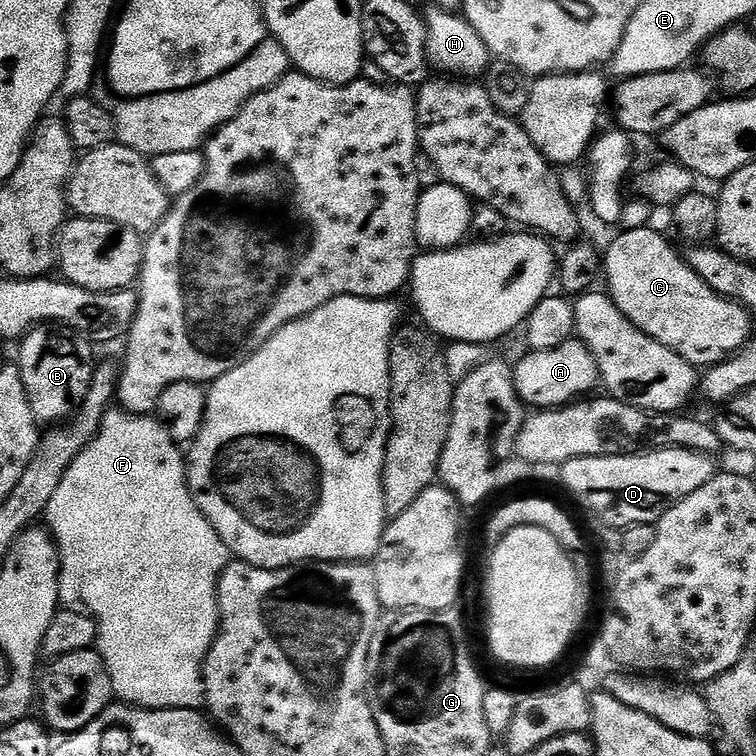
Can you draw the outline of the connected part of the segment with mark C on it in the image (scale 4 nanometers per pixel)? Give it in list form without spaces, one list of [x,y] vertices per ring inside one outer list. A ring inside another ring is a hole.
[[[649,226],[621,231],[608,252],[606,248],[602,276],[606,284],[608,280],[607,295],[634,327],[686,358],[686,362],[697,366],[720,364],[753,339],[753,313],[718,295],[654,229]]]

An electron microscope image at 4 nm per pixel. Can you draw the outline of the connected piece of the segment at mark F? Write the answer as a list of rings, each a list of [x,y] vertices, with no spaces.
[[[109,410],[100,424],[98,434],[80,451],[80,456],[66,470],[66,478],[58,486],[46,513],[46,527],[60,551],[62,580],[72,587],[83,607],[96,619],[95,651],[106,662],[117,701],[137,708],[195,708],[204,704],[204,660],[220,631],[220,575],[230,562],[230,553],[214,526],[204,517],[188,488],[188,466],[181,445],[172,439],[167,428],[152,416],[133,416],[123,410]]]

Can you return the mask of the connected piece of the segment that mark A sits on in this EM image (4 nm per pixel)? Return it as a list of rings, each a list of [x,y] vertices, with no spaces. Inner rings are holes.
[[[578,338],[554,346],[554,350],[529,351],[520,361],[515,361],[516,392],[521,404],[532,410],[562,408],[587,397],[595,384],[601,383],[598,362],[594,354]]]

